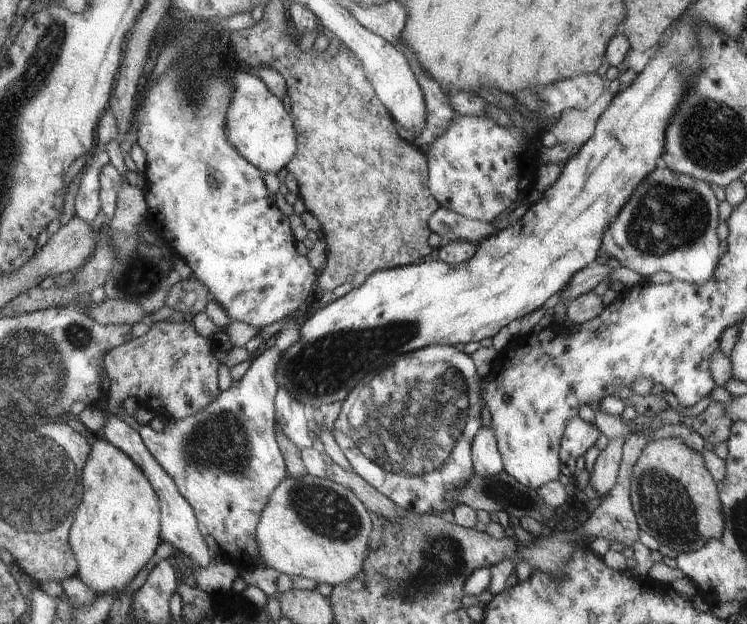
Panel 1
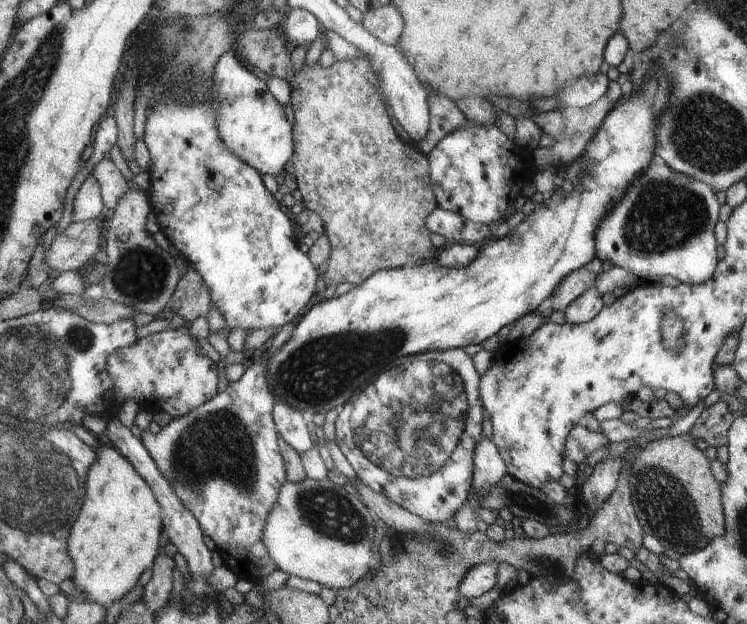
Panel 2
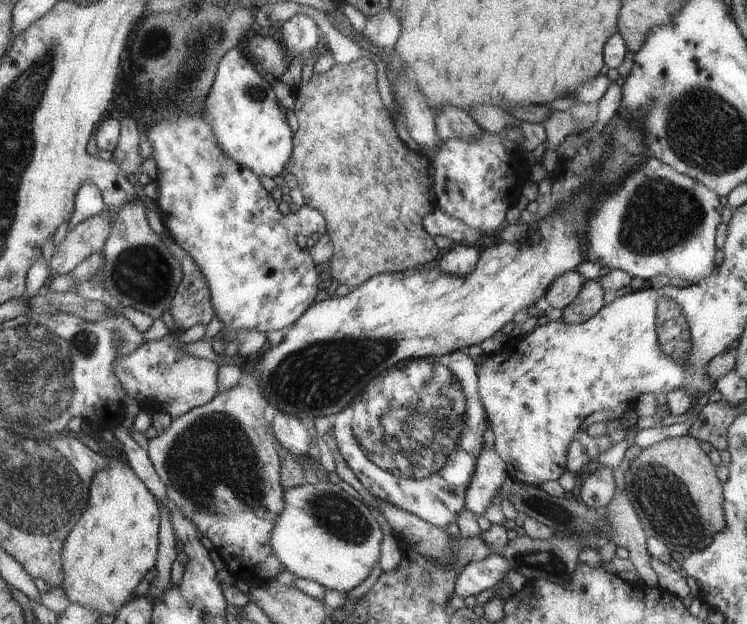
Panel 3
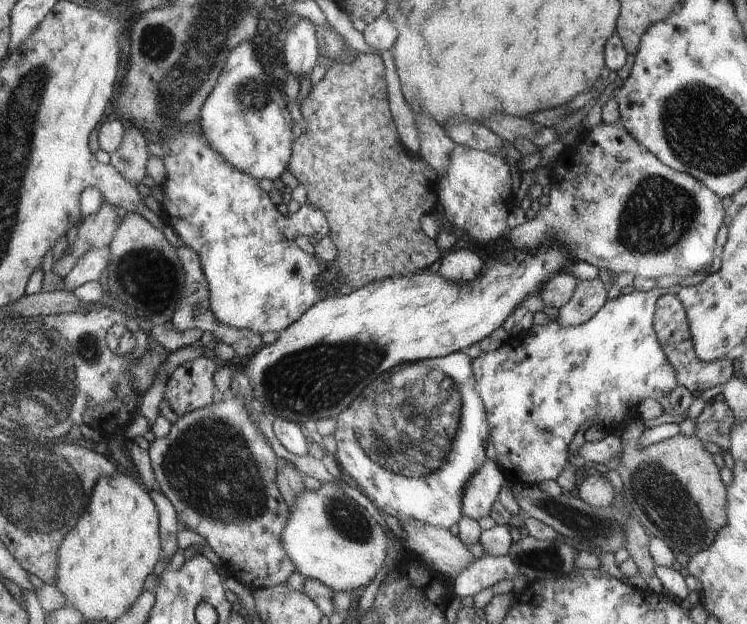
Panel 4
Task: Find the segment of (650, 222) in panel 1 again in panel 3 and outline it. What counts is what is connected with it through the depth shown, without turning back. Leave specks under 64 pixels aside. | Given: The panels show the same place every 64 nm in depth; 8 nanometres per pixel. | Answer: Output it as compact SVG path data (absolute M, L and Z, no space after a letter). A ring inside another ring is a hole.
M649 154L641 168L633 172L603 204L599 204L599 210L589 222L591 250L587 262L591 260L601 266L609 266L611 270L623 270L633 278L647 282L653 276L667 276L669 280L679 278L689 284L699 284L713 274L713 236L717 236L715 226L719 226L721 208L723 206L719 206L719 200L711 188L685 174L679 174L675 168Z

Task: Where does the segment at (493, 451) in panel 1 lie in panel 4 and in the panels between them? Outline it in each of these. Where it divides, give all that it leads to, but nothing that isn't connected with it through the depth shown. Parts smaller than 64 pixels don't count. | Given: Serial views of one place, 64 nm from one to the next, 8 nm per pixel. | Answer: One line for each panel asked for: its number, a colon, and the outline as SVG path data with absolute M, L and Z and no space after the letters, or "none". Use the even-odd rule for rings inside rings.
2: M481 436L473 450L473 490L491 488L507 474L507 466L493 444L493 440Z
3: M483 444L483 450L477 456L473 482L469 484L469 492L465 496L465 510L479 518L507 476L507 464L499 458L495 448L487 448Z
4: M485 458L485 462L473 474L473 478L469 480L469 484L465 488L465 500L463 500L465 506L461 508L463 516L479 520L481 516L489 514L491 504L495 502L503 482L507 482L507 480L505 480L505 474L503 474L501 466L497 464L497 460Z

